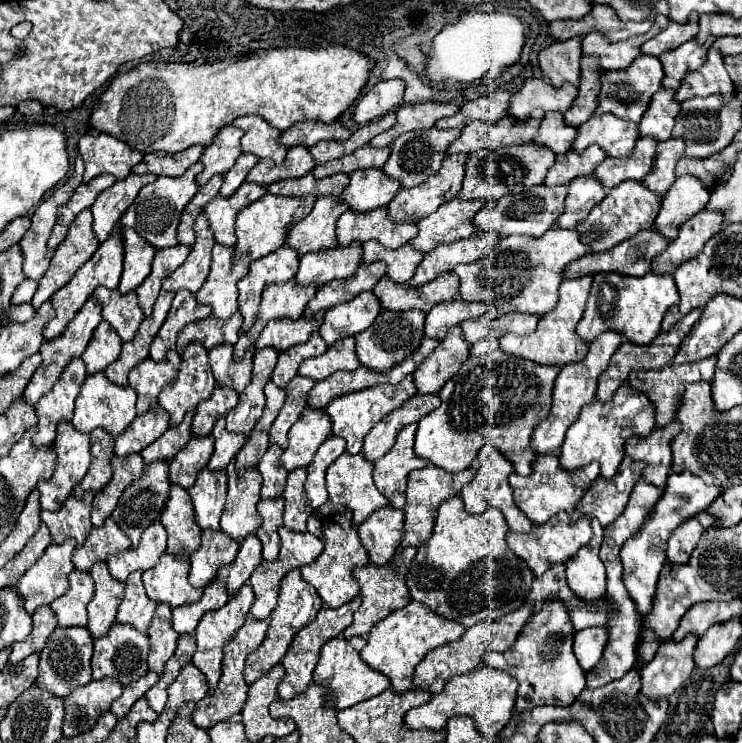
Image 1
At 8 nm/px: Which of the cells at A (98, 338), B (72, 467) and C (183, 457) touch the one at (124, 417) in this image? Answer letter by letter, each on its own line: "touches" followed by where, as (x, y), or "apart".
A: touches (95, 372)
B: touches (77, 428)
C: apart

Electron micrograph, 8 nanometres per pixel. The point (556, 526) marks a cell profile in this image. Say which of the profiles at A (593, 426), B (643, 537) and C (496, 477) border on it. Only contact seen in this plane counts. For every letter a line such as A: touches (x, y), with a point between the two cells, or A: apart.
A: apart
B: apart
C: touches (521, 532)

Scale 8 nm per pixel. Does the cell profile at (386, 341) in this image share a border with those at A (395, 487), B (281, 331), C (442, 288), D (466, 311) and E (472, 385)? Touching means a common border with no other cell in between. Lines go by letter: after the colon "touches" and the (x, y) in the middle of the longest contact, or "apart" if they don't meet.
A: apart
B: apart
C: touches (405, 310)
D: touches (424, 325)
E: apart

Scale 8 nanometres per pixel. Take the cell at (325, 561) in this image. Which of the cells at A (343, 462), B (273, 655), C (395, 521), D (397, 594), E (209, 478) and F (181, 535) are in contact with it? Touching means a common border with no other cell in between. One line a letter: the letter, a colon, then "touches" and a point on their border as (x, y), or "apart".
A: touches (341, 512)
B: touches (312, 586)
C: touches (363, 544)
D: touches (355, 578)
E: apart
F: apart

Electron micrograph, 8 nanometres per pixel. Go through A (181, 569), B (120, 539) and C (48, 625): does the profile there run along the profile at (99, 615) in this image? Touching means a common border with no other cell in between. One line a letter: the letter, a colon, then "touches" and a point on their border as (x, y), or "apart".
A: apart
B: touches (95, 562)
C: apart

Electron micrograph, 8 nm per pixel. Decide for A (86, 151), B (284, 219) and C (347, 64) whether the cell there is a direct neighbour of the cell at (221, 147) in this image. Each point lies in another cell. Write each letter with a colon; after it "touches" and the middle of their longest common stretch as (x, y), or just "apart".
A: apart
B: apart
C: touches (217, 133)

